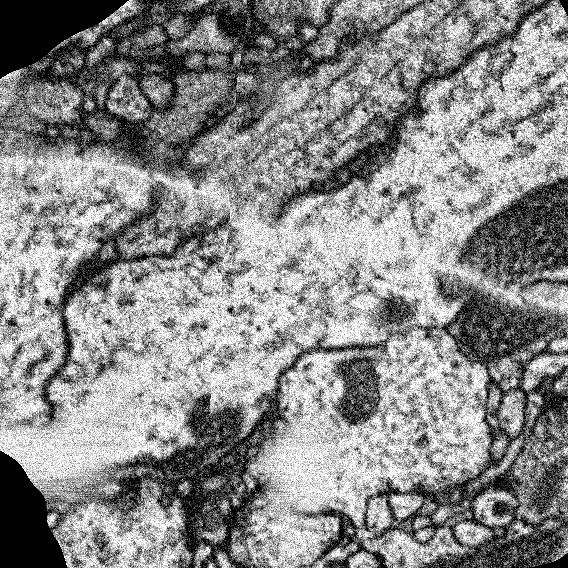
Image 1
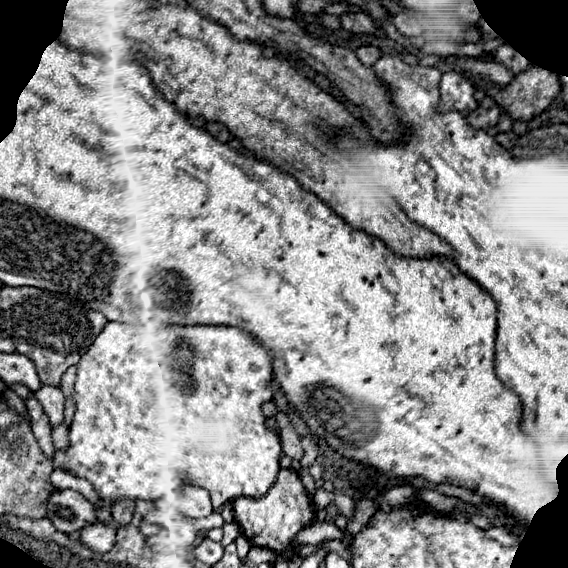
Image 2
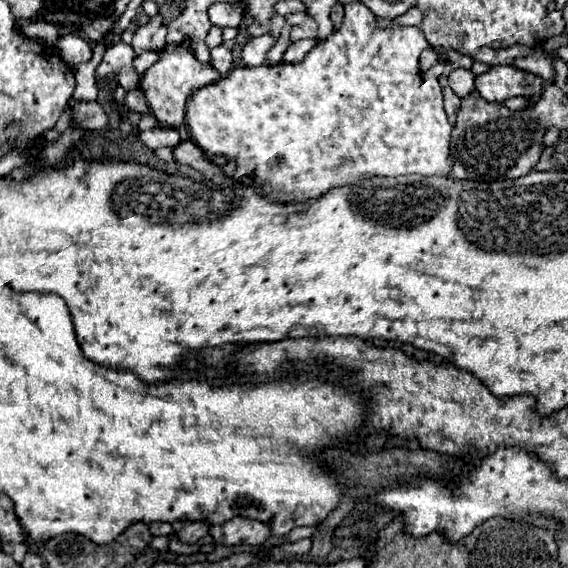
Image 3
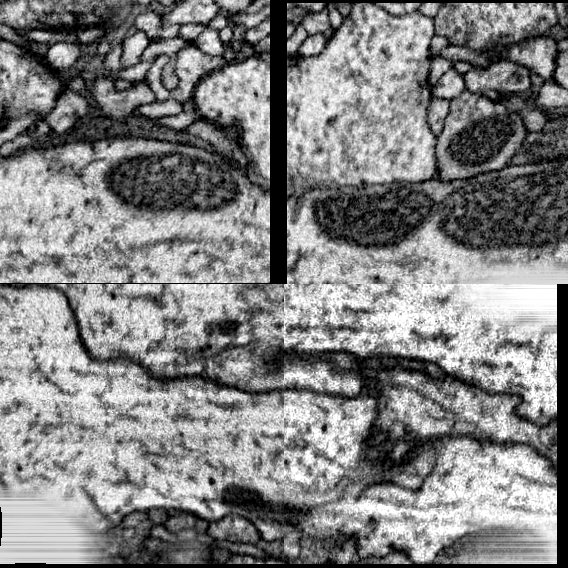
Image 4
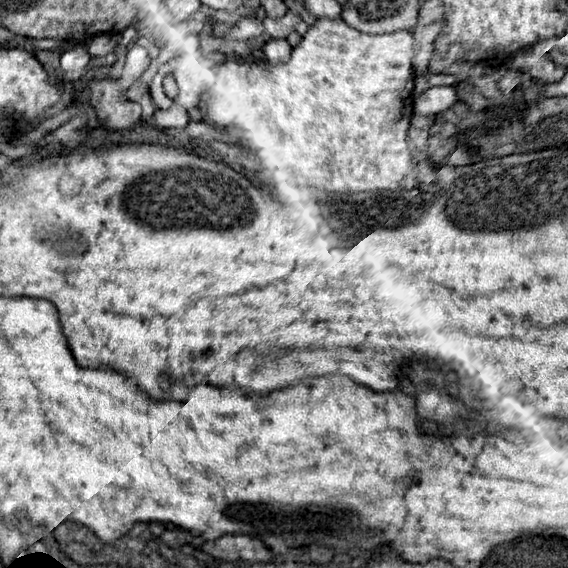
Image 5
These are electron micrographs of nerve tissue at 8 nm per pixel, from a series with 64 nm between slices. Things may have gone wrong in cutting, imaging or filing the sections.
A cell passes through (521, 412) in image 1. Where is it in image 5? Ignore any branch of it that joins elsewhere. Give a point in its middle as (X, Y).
(435, 102)

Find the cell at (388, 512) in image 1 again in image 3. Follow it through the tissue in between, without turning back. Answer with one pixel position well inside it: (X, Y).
(255, 53)

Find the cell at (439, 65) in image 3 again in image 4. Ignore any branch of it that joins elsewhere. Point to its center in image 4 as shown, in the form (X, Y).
(438, 68)

